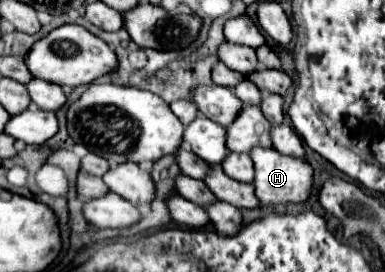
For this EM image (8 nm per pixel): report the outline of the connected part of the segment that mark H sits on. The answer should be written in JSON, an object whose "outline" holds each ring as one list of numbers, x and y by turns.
{"outline":[[262,147,252,149,250,157,256,167,256,177,254,177,256,197,260,199,262,205,288,205,288,203,308,201,314,187,314,171,310,163,306,163,304,159,282,155,276,149,262,149]]}

